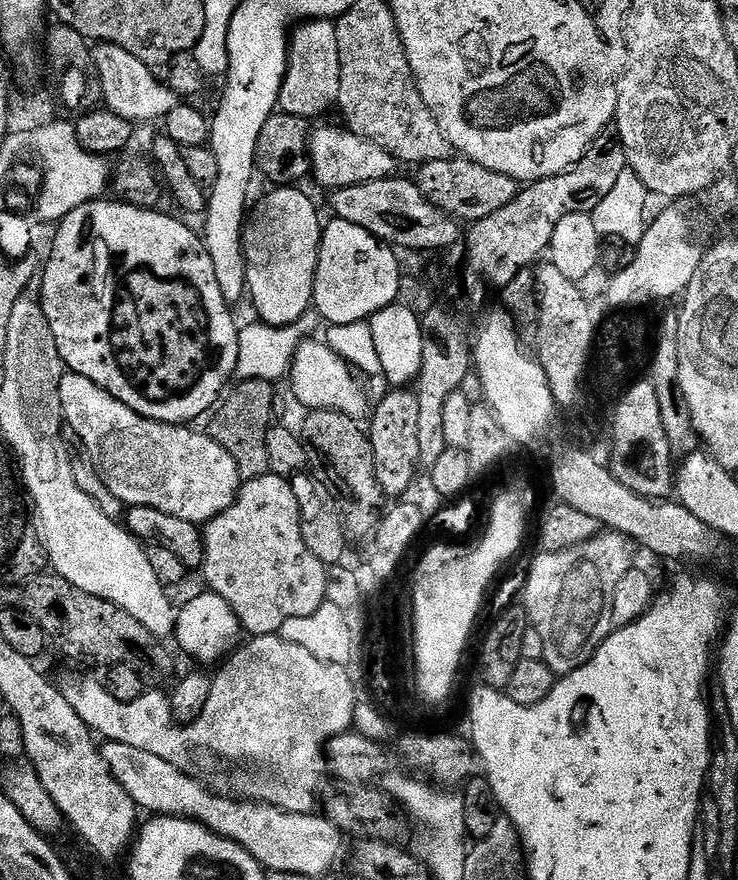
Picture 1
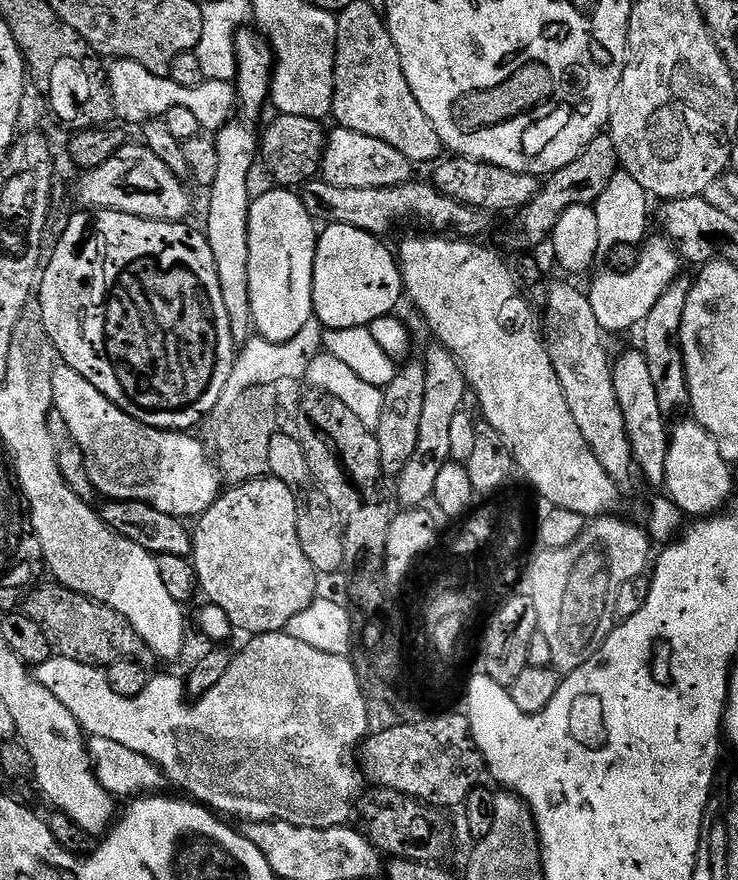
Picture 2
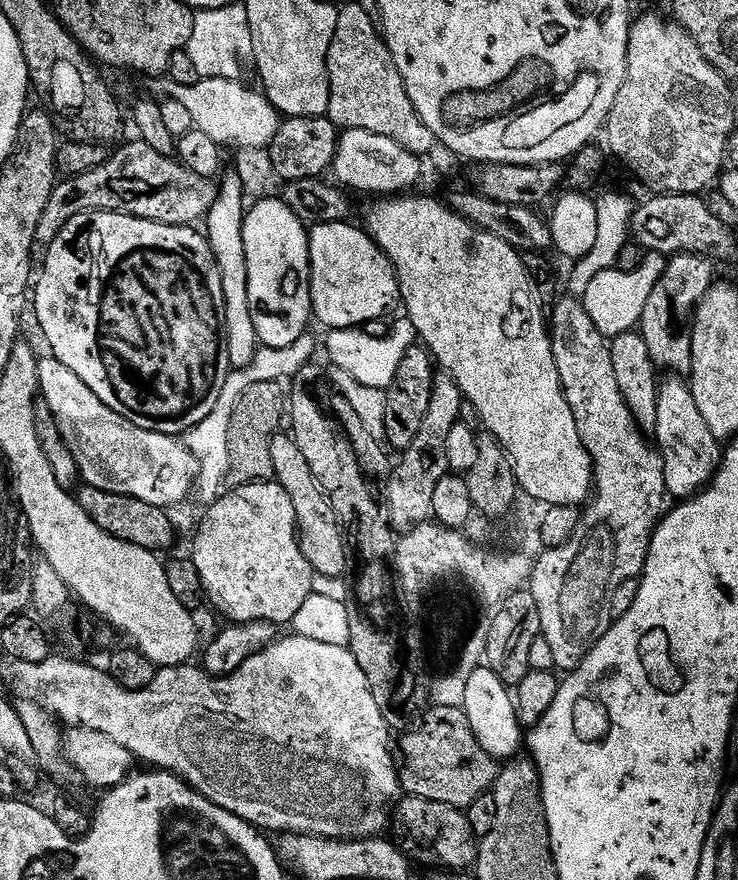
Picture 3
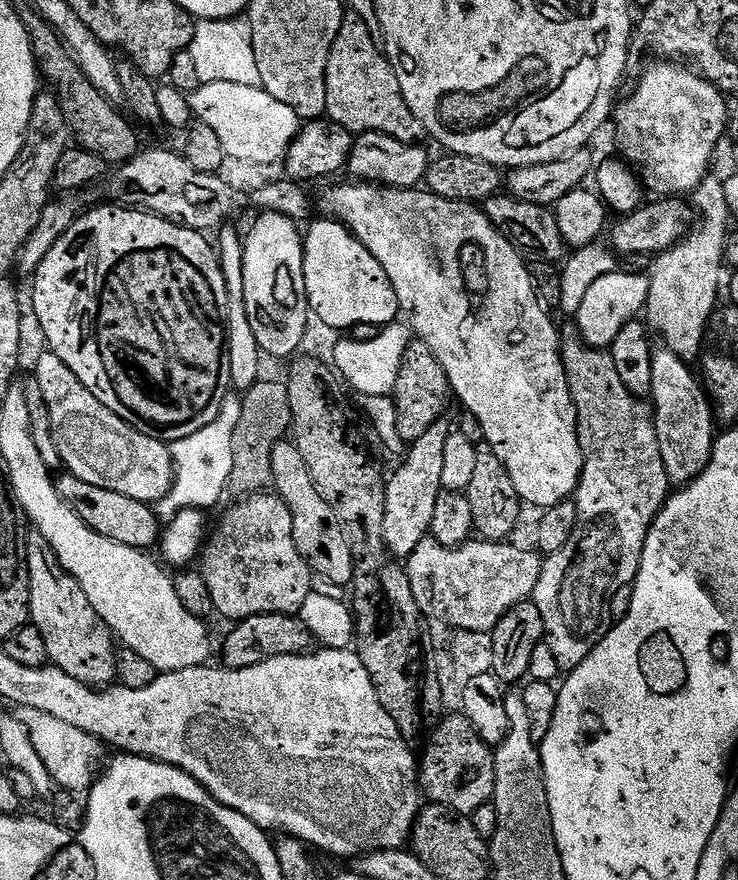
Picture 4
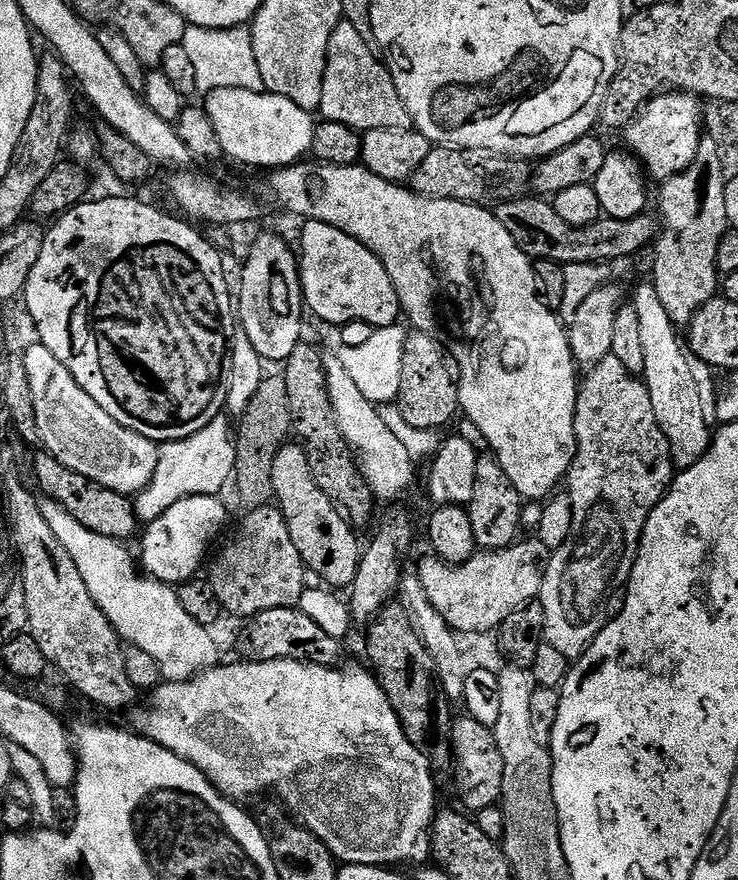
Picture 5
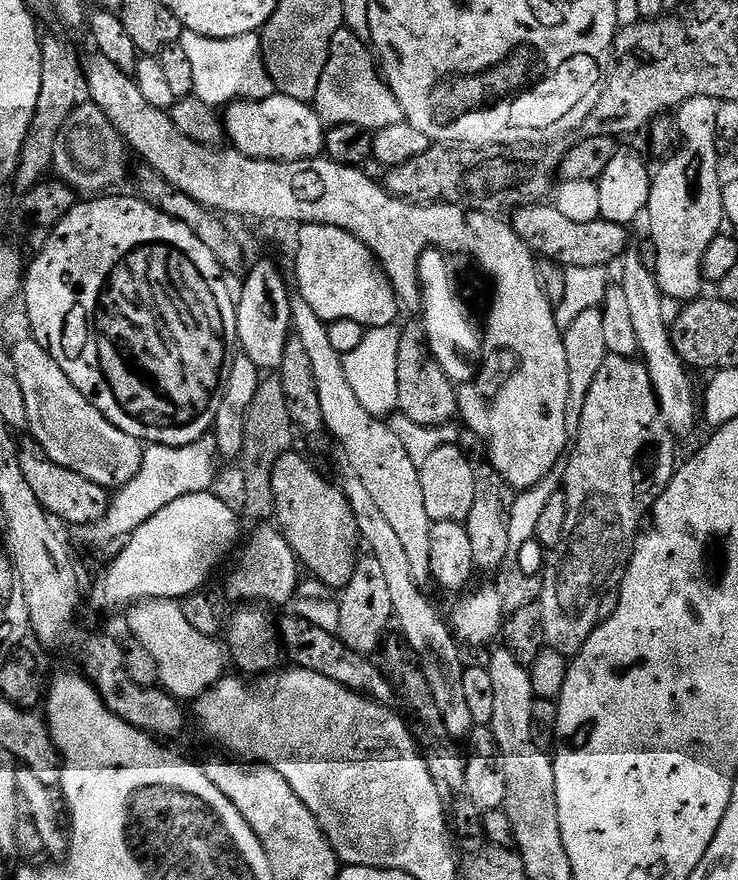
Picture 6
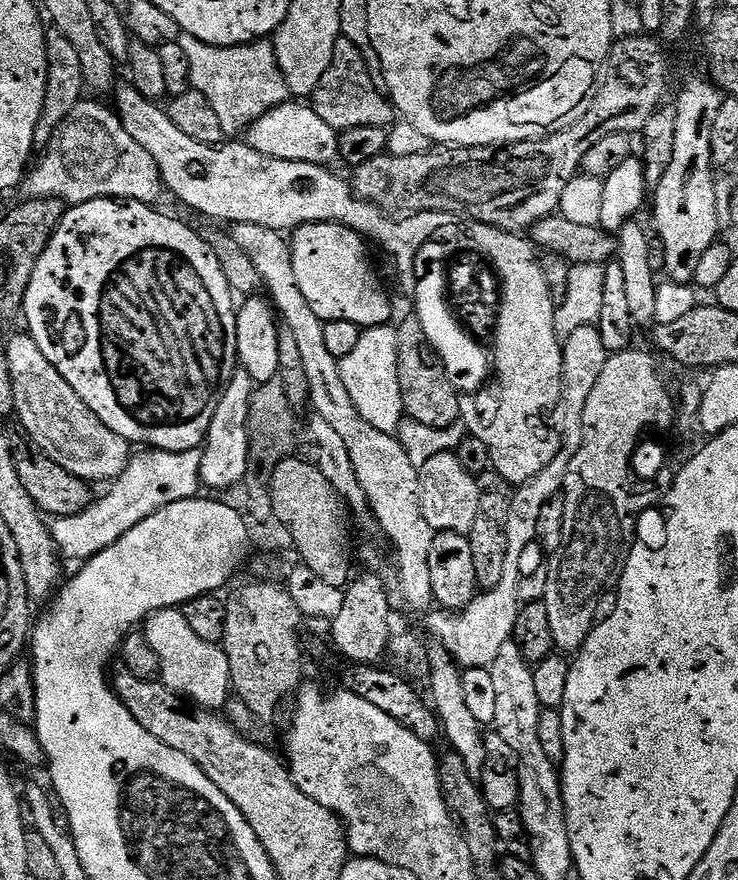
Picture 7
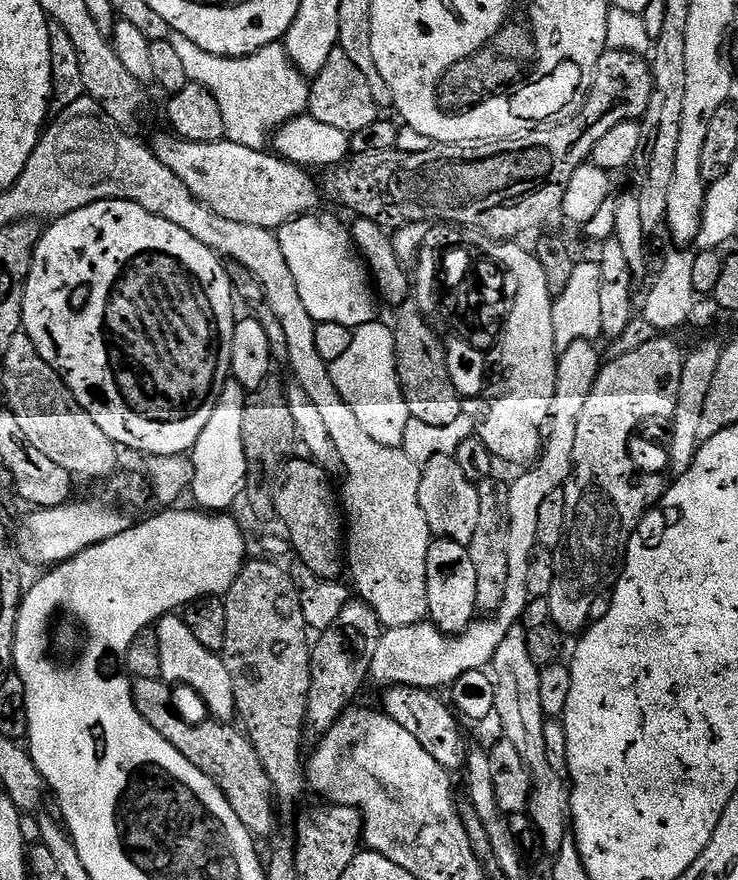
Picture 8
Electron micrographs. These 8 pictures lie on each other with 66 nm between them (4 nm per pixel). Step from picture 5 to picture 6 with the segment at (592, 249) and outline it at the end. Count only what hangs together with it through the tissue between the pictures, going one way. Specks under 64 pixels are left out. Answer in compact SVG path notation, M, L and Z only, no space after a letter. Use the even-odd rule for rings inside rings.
M541 202L531 204L525 208L517 208L511 213L510 223L512 229L526 242L526 246L537 257L545 256L556 264L564 264L565 269L570 268L599 268L604 264L612 264L621 259L629 251L629 229L618 222L603 219L594 222L573 222L558 214L558 210L551 203Z

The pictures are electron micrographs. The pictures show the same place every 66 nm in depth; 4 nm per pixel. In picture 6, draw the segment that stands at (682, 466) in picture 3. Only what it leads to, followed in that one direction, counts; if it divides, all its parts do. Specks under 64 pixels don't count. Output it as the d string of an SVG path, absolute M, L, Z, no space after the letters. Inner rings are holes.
M636 250L629 251L623 257L624 277L618 280L618 287L626 290L626 299L630 306L630 315L634 325L634 331L638 333L639 355L642 362L648 367L650 382L656 397L660 403L660 413L666 422L666 426L677 437L683 438L687 432L696 428L696 416L698 420L698 388L692 385L689 369L678 358L678 354L672 345L670 321L664 317L665 295L660 291L656 281L655 272L646 270L642 266L642 260Z

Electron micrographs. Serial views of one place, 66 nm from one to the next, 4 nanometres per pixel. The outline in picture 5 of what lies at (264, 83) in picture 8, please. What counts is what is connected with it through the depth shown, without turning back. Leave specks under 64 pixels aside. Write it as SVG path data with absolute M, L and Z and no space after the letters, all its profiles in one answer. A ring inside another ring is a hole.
M185 27L184 48L190 54L194 75L198 78L198 89L207 94L219 88L265 91L262 74L258 70L258 58L254 58L252 29L242 28L193 28Z

